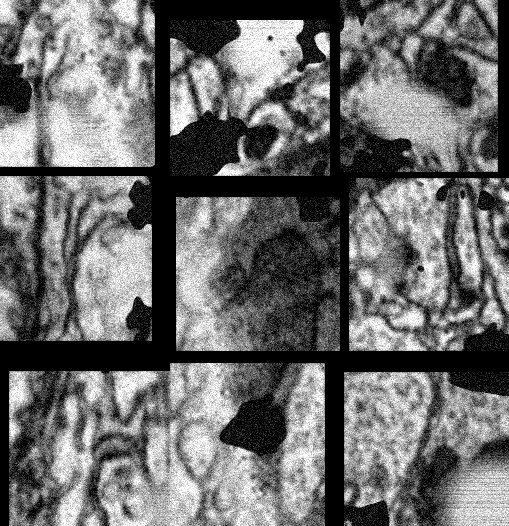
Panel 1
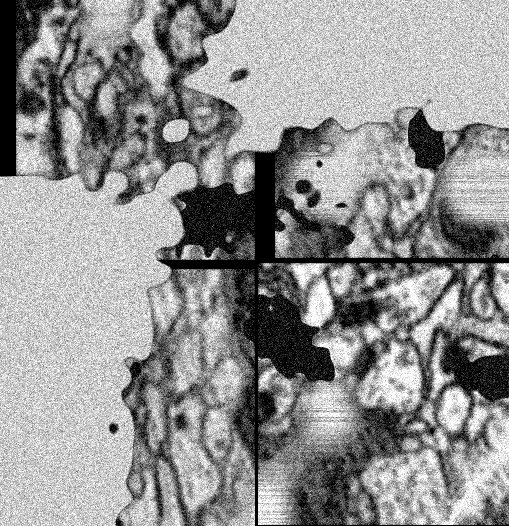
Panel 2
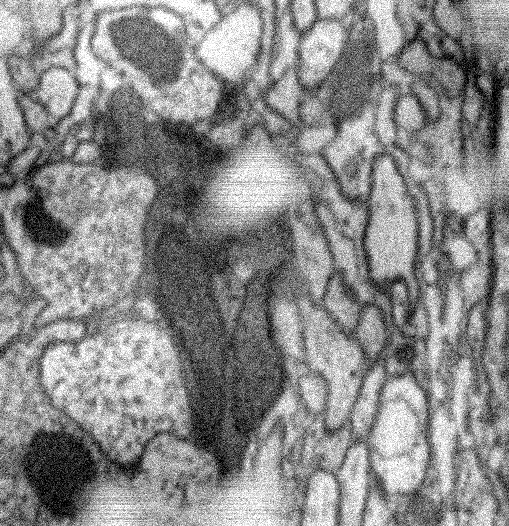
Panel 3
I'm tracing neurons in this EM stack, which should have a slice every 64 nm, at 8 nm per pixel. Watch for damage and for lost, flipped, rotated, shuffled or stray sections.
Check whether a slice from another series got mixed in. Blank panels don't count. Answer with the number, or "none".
none

